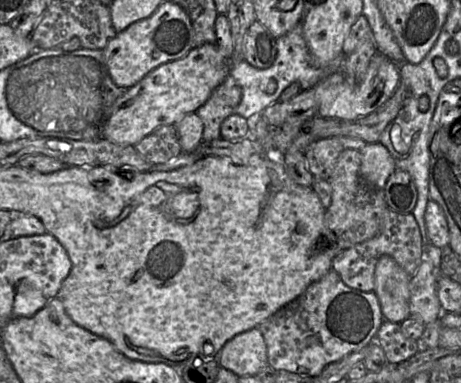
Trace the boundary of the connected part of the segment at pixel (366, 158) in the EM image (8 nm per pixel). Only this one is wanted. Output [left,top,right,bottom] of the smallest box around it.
[360,143,396,190]

